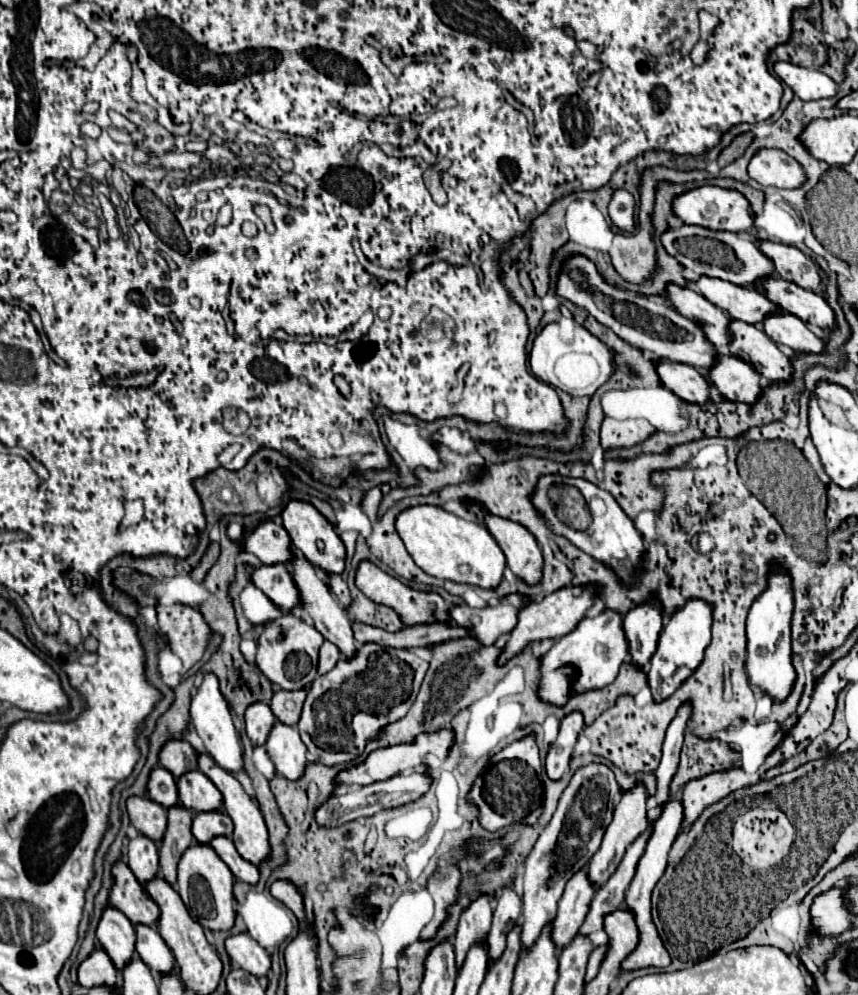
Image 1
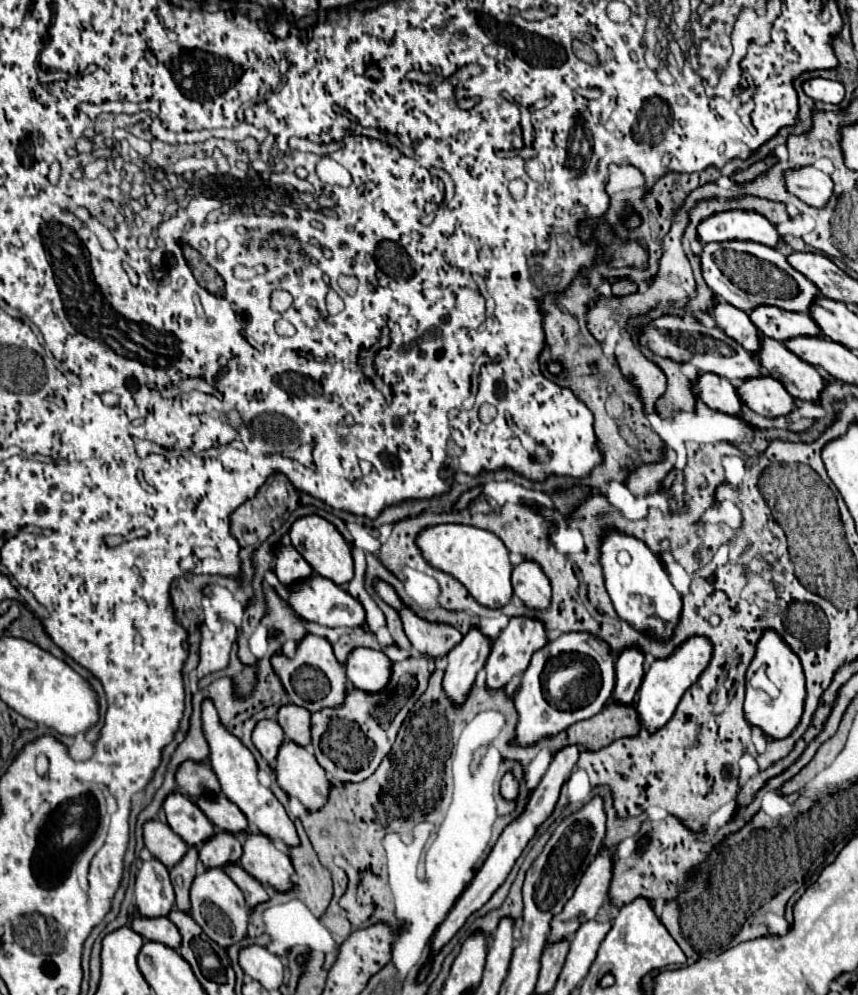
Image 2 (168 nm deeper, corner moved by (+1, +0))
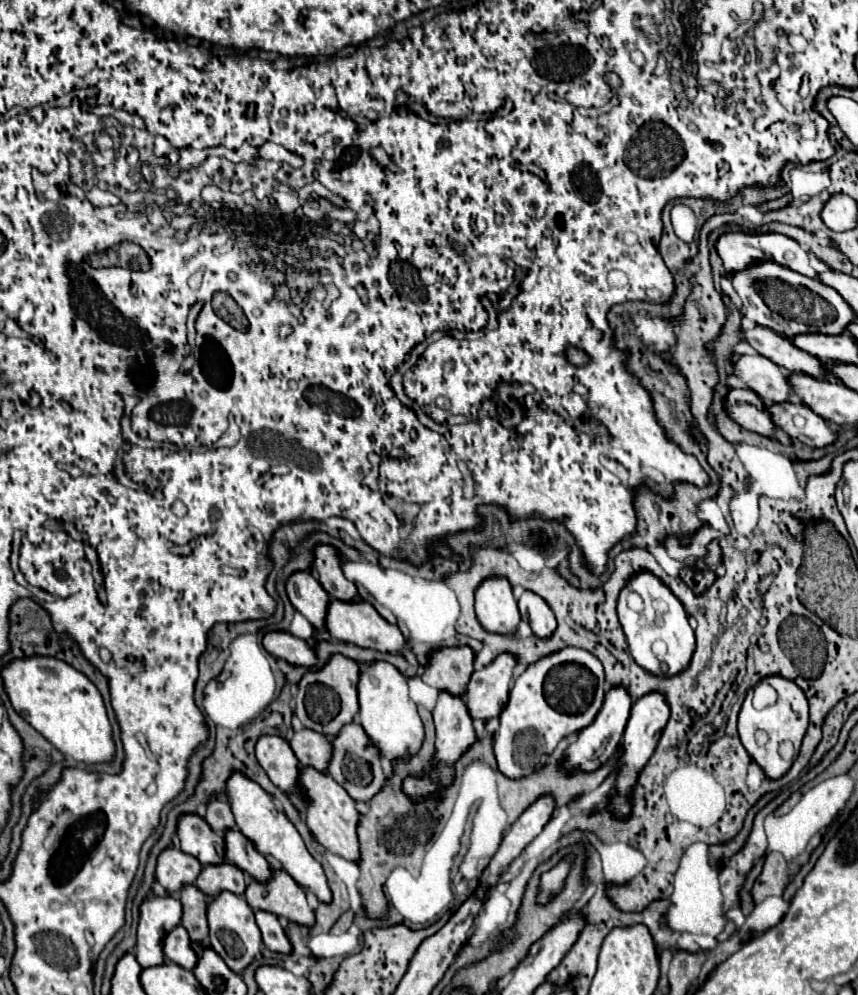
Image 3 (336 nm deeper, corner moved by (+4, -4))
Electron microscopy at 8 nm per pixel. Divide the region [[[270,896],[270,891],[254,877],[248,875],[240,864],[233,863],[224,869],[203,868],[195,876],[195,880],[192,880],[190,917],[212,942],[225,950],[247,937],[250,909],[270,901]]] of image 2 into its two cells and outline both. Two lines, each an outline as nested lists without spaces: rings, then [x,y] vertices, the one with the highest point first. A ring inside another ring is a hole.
[[[233,863],[224,867],[225,873],[234,881],[239,890],[243,891],[245,901],[250,909],[255,909],[259,904],[270,901],[271,893],[254,877],[248,875],[240,864]]]
[[[201,869],[195,876],[195,880],[192,880],[190,899],[190,917],[219,948],[225,950],[247,937],[247,927],[249,927],[251,913],[250,907],[245,901],[243,891],[239,890],[239,887],[235,885],[224,869]]]

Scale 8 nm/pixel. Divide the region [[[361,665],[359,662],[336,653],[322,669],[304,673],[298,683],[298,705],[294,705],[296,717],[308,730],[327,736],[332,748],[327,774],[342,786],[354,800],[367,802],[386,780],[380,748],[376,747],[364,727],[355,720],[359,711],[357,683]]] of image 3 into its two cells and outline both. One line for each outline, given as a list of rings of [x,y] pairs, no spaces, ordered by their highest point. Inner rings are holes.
[[[336,653],[322,669],[304,673],[298,683],[298,705],[294,705],[296,717],[308,730],[316,731],[324,736],[334,736],[344,724],[355,720],[359,711],[357,683],[359,681],[361,665],[359,662]]]
[[[357,720],[344,724],[340,731],[336,732],[336,735],[327,736],[327,739],[329,740],[329,746],[332,748],[328,760],[327,774],[330,774],[330,777],[342,786],[352,799],[362,802],[372,799],[386,780],[380,748],[372,743],[372,740],[364,731],[364,727]]]

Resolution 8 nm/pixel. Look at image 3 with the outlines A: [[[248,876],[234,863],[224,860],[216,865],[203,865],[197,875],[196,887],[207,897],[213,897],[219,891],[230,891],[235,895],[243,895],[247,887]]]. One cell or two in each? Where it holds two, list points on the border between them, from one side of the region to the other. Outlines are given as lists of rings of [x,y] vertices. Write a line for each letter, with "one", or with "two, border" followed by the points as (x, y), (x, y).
A: one

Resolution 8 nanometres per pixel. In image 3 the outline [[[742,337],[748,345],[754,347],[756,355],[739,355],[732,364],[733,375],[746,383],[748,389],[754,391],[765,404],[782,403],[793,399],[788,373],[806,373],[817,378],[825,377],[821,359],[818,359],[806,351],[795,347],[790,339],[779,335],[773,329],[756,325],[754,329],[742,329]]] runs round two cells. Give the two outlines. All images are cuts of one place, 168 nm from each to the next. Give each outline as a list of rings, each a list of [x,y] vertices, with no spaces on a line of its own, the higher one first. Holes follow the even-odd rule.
[[[756,325],[754,329],[742,329],[742,337],[759,355],[785,368],[788,373],[806,373],[817,378],[825,377],[821,359],[795,347],[790,339],[773,329]]]
[[[739,355],[732,364],[733,375],[746,383],[765,404],[793,399],[788,372],[762,355]]]

